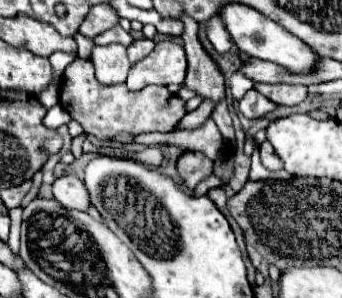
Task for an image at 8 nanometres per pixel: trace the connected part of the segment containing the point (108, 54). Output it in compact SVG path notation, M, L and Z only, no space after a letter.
M108 44L108 46L94 46L92 58L96 66L96 78L102 84L120 84L126 80L130 70L126 46L122 44Z

